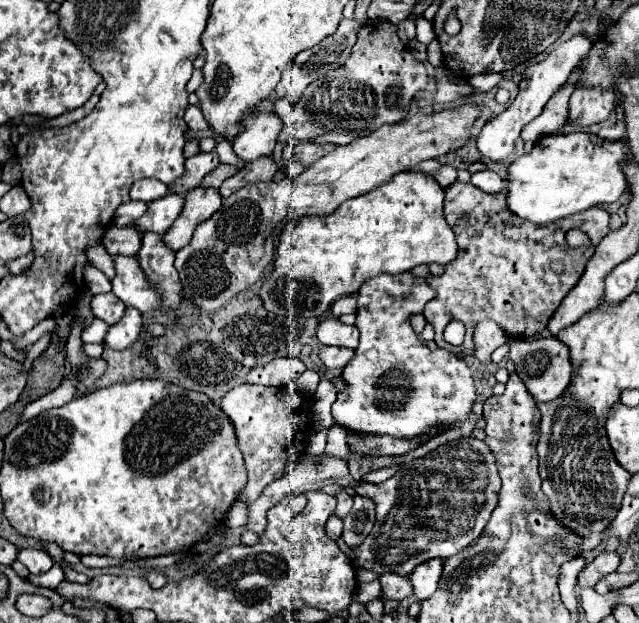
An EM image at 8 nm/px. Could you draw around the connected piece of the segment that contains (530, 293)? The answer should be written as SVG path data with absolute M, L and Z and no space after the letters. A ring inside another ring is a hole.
M453 182L449 188L445 188L445 220L453 228L457 242L461 242L459 254L453 262L445 266L445 272L441 276L427 276L427 284L437 292L437 296L425 306L425 320L435 326L435 342L439 348L445 348L453 354L465 352L473 354L473 332L481 320L493 320L499 324L499 328L509 338L533 338L541 334L547 326L547 320L557 310L559 302L569 294L569 290L577 284L579 276L585 270L587 260L593 256L593 250L597 242L609 234L609 212L603 208L589 208L587 212L579 212L573 218L563 218L545 226L537 226L525 220L519 220L509 208L507 208L507 190L501 190L499 194L485 194L479 188L475 188L471 182ZM571 228L579 228L591 238L591 246L571 248L565 242L565 234ZM559 264L559 272L551 266ZM451 320L459 320L465 324L465 342L461 346L451 346L443 338L443 330Z

